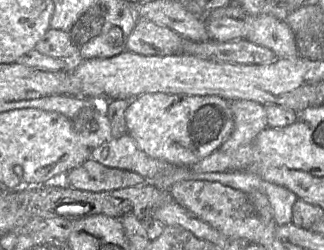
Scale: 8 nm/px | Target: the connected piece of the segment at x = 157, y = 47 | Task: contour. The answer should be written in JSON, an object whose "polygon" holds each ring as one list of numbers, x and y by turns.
{"polygon":[[138,18,135,27,127,36,125,50,145,56,183,54,183,46,186,41,190,40,167,27]]}

